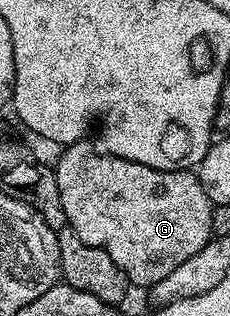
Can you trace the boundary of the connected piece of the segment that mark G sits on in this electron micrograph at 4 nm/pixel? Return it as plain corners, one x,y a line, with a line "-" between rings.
87,141
68,143
60,151
63,152
60,153
59,160
53,163
53,170
57,181
57,193
61,193
61,209
65,209
67,226
75,230
77,237
81,237
81,241
85,241
85,245
93,245
97,249
105,249
105,253
109,253
109,257
113,257
113,261
117,261
117,265
125,273
128,284
135,286
136,283
137,286
144,287
144,289
154,287
157,281
161,281
161,277
169,277
169,273
173,273
173,269
177,269
177,265
182,265
185,261
189,261
189,257
193,257
193,253
201,253
201,249
205,249
207,242
213,238
211,230
211,209
213,204
198,174
191,171
149,169
149,165
137,165
137,161
129,161
116,155
108,155
102,150
99,150
100,152
94,151
87,144

